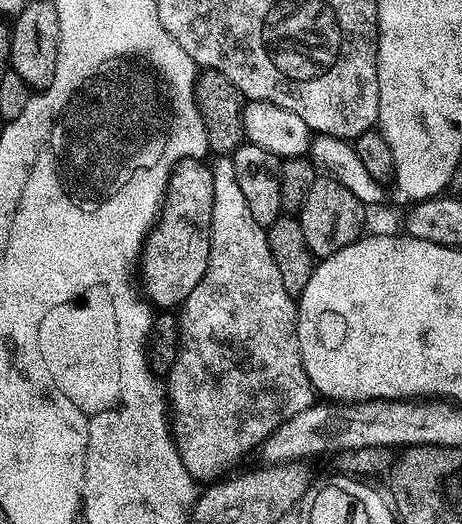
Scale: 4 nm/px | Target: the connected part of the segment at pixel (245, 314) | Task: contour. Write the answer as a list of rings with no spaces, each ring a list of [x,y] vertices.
[[[220,155],[215,160],[216,165],[211,166],[212,178],[214,179],[214,215],[210,223],[210,259],[206,267],[206,275],[202,275],[198,287],[194,287],[194,291],[190,291],[184,304],[179,306],[180,343],[176,350],[176,362],[172,364],[172,370],[166,374],[166,392],[170,402],[170,428],[176,439],[176,450],[178,455],[182,455],[182,463],[186,463],[186,471],[200,483],[219,478],[221,476],[219,473],[227,465],[234,464],[239,457],[246,456],[251,449],[259,450],[269,435],[282,423],[286,423],[286,419],[298,415],[298,411],[306,411],[314,403],[314,390],[302,367],[300,348],[298,347],[297,302],[288,294],[286,287],[282,287],[282,279],[278,276],[278,266],[274,263],[274,255],[270,255],[268,230],[254,220],[254,214],[251,213],[244,192],[238,183],[238,175],[234,172],[231,156]]]

